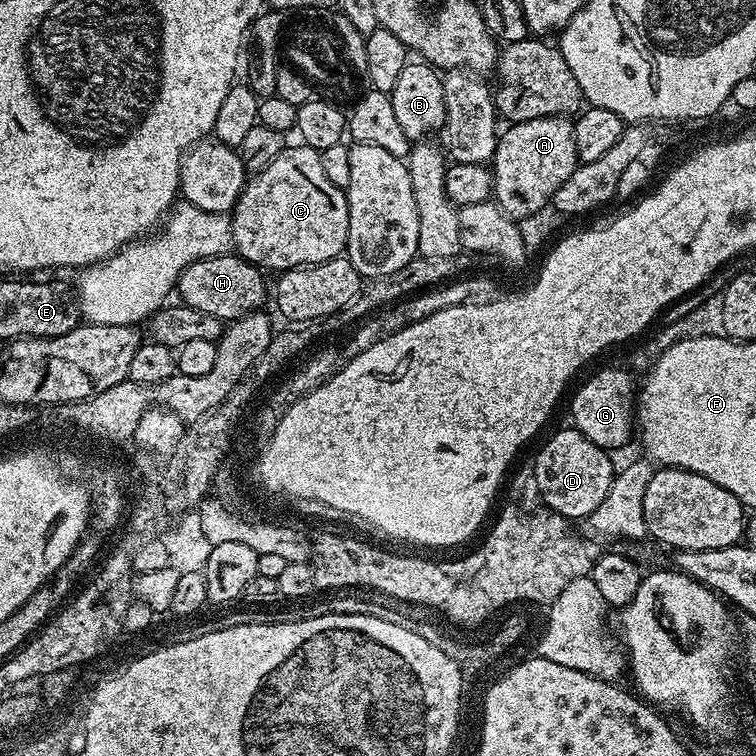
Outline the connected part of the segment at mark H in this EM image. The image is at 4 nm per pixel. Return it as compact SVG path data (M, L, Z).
M233 253L193 260L177 278L176 292L184 303L194 310L211 314L225 322L236 320L248 312L257 311L266 296L263 271Z

